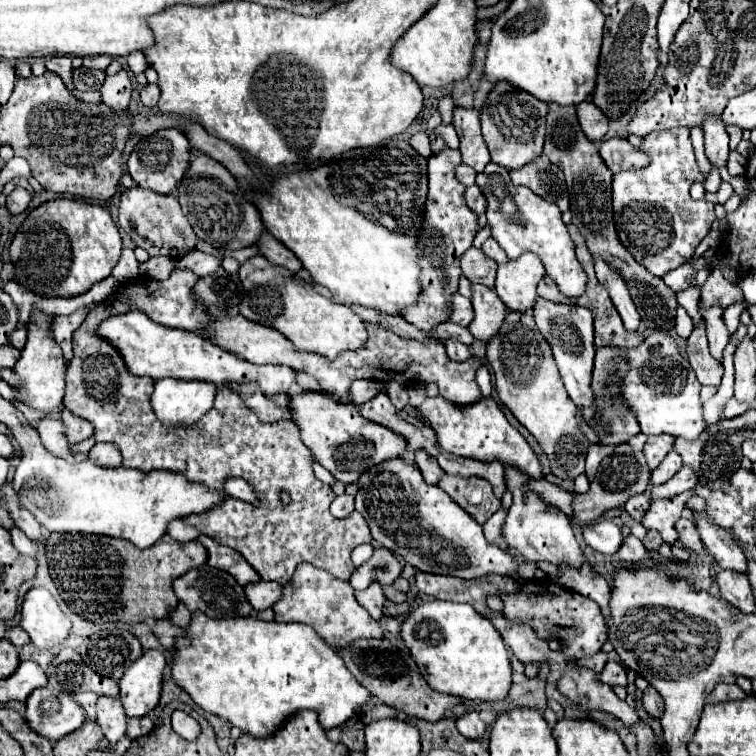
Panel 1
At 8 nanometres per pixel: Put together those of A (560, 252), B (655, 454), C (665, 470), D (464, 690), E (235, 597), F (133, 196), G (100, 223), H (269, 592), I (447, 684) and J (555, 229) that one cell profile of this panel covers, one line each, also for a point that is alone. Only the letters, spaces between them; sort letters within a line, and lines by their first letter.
A J
B
C
D I
E
F
G
H

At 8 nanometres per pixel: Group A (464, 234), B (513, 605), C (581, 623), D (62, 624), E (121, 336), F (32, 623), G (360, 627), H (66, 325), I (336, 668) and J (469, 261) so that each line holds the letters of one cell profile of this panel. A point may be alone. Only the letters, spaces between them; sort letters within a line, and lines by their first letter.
A
B C
D F
E
G
H
I
J

